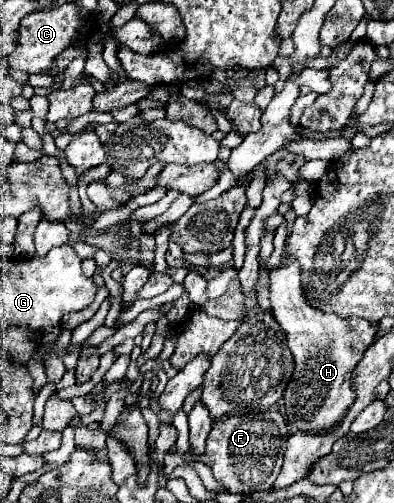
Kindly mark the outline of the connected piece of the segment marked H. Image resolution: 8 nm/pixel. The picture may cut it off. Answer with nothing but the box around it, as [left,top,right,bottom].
[269,264,377,432]

